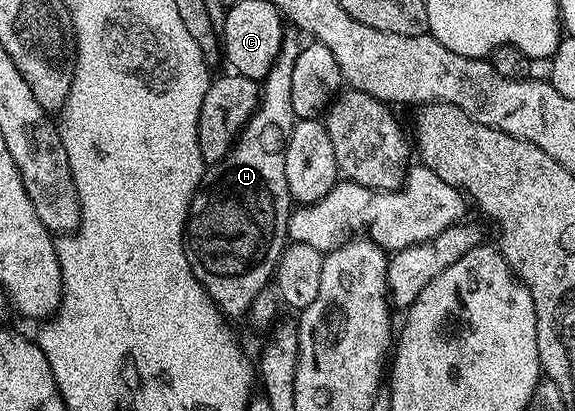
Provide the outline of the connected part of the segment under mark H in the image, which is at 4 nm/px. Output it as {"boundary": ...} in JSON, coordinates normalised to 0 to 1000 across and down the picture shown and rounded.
{"boundary":[[[496,71],[494,95],[490,97],[490,117],[483,127],[483,136],[477,146],[477,156],[470,165],[470,175],[456,195],[452,209],[452,243],[445,253],[445,268],[438,277],[438,287],[424,304],[417,321],[417,333],[403,348],[403,363],[398,365],[395,380],[374,399],[363,401],[353,416],[348,450],[339,455],[334,494],[323,513],[323,538],[320,543],[320,625],[327,630],[334,669],[348,684],[348,703],[357,706],[362,715],[362,732],[374,745],[381,762],[395,769],[398,776],[430,766],[438,752],[438,732],[449,720],[449,710],[456,710],[475,684],[480,664],[480,647],[487,640],[487,620],[492,618],[501,579],[501,523],[511,509],[511,494],[501,450],[497,448],[497,350],[504,341],[504,321],[508,309],[515,304],[518,290],[511,273],[511,253],[504,253],[504,212],[508,187],[511,185],[511,153],[518,148],[525,92],[513,71]]]}

